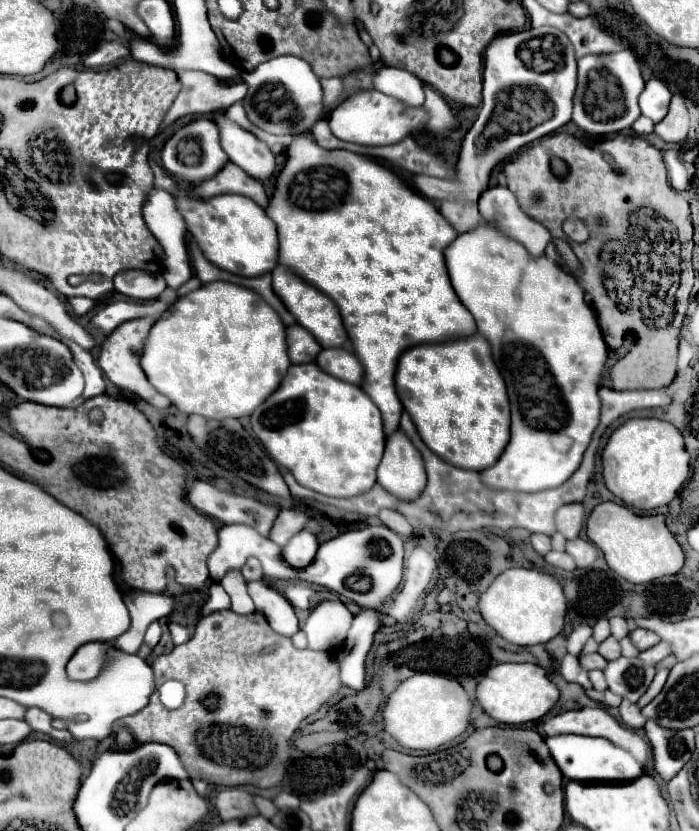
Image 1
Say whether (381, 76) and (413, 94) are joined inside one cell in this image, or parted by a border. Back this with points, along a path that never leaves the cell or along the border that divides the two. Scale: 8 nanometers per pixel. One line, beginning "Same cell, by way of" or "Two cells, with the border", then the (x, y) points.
Same cell, by way of (399, 83)

